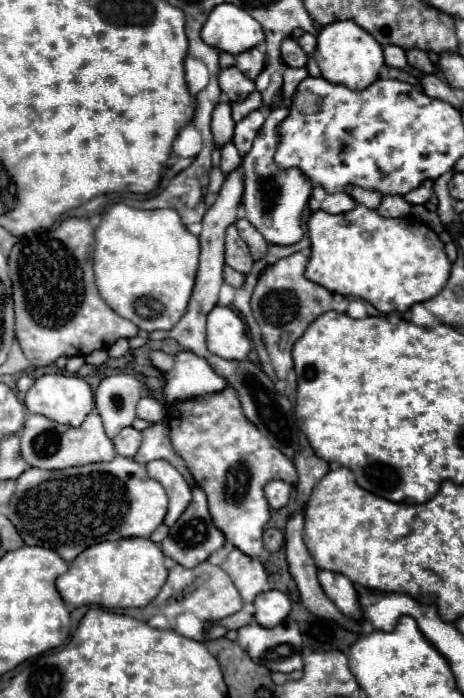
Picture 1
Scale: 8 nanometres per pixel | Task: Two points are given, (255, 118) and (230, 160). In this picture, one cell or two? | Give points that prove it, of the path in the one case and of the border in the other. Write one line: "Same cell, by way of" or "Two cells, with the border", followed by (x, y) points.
Two cells, with the border (232, 142), (236, 146), (236, 149), (239, 151), (239, 154), (243, 158)

